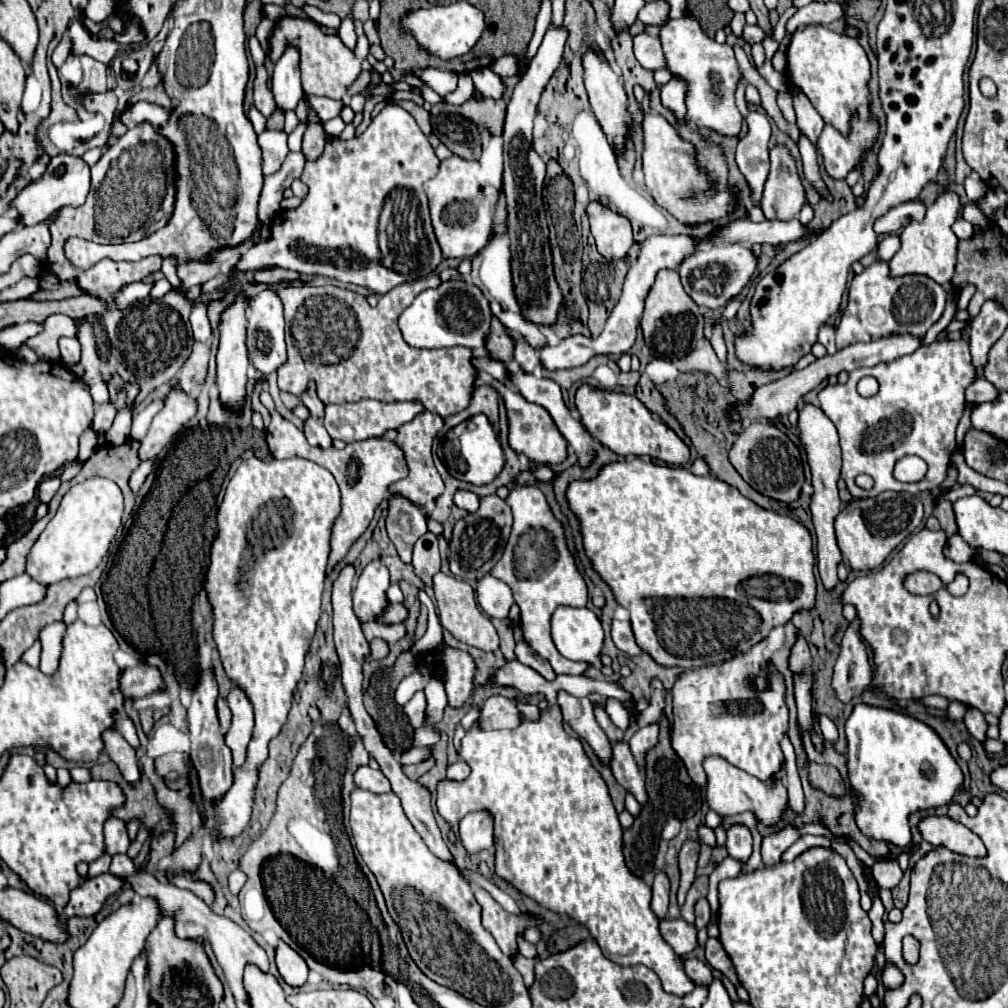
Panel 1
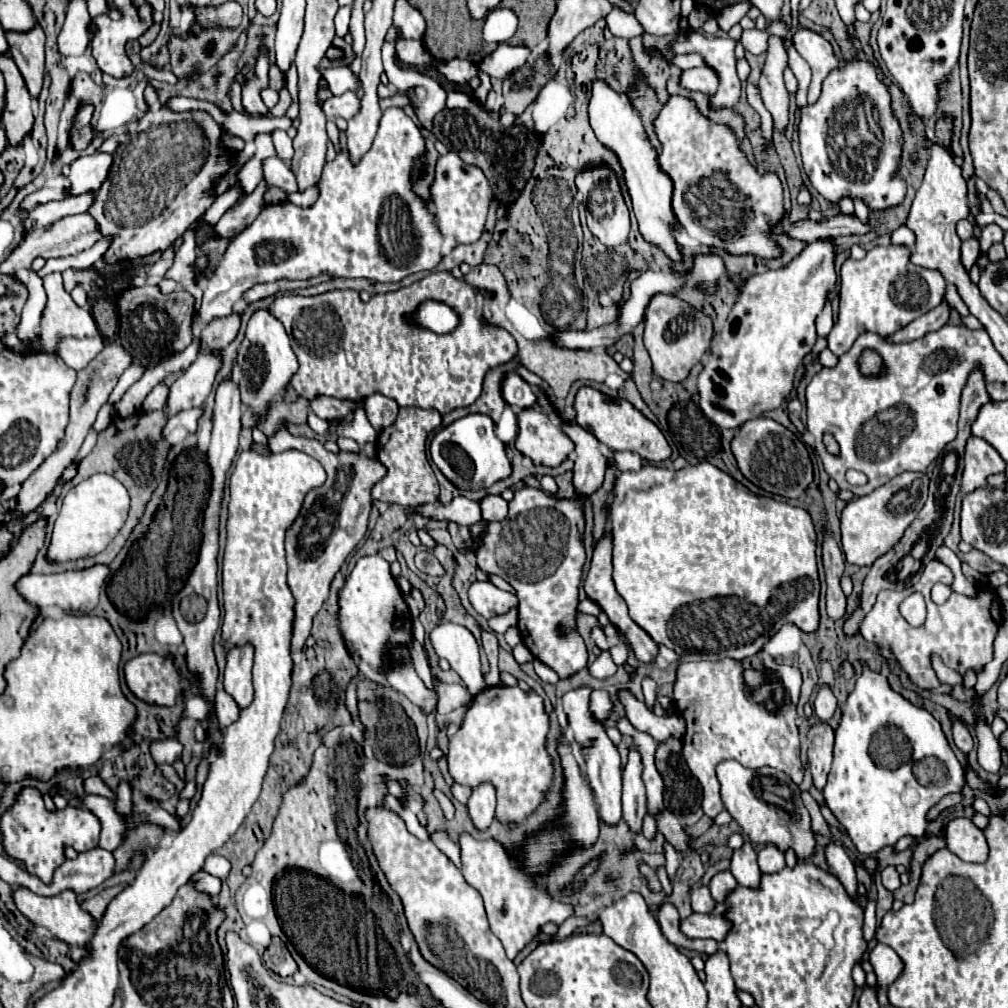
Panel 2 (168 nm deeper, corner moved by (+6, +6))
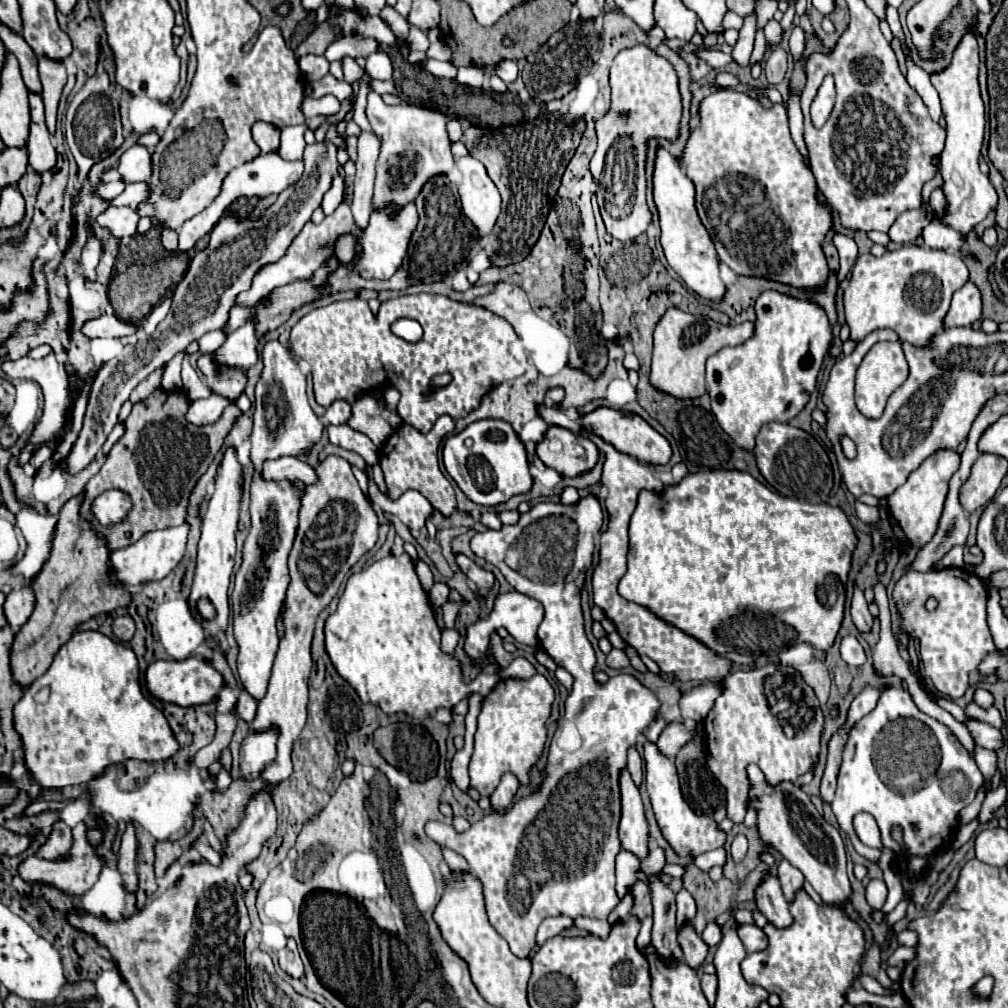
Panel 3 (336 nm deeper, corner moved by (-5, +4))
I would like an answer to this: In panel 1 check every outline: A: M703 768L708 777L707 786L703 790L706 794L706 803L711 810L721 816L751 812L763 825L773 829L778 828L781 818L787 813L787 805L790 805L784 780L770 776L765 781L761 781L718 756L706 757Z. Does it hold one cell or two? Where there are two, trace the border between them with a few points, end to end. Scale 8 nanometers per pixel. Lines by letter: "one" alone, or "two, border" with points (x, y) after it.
A: one

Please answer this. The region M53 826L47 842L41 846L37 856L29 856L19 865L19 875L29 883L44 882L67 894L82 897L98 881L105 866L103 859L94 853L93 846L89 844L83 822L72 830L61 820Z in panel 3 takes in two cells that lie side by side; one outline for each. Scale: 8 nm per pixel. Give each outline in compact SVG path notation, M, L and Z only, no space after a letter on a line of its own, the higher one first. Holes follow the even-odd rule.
M59 820L53 825L53 830L47 842L37 852L38 858L50 861L64 859L72 848L72 834L70 827Z
M83 822L76 825L71 830L71 834L73 838L72 848L64 859L50 861L38 858L38 856L29 856L19 865L19 875L21 875L22 879L29 883L44 882L75 896L82 897L86 891L89 891L94 883L98 881L100 872L105 864L103 859L94 853L93 846L89 844L87 829Z

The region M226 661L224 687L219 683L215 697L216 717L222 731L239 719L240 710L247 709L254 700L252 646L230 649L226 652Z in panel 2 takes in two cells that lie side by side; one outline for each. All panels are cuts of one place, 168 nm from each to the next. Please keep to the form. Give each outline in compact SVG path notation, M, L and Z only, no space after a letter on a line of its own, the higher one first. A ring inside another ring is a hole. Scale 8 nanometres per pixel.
M252 646L234 647L226 652L226 661L224 691L233 697L240 710L247 709L254 700L254 650Z
M219 683L219 688L216 689L215 705L220 730L224 731L225 728L239 719L240 709L233 697L224 691L224 687L221 687L221 683Z

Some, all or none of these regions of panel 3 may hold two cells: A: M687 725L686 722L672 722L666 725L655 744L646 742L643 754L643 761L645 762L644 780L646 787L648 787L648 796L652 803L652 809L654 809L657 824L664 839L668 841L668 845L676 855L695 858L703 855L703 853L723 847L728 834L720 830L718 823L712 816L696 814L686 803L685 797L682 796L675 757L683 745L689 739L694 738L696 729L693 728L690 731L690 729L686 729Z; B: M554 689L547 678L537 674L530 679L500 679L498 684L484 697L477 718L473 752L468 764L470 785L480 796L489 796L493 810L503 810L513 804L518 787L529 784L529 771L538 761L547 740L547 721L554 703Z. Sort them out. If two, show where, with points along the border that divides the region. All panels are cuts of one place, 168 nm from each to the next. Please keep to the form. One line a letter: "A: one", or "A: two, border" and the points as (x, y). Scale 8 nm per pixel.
A: two, border (655, 743), (657, 750), (674, 762)
B: two, border (520, 784), (517, 778), (508, 771), (500, 778), (489, 796)

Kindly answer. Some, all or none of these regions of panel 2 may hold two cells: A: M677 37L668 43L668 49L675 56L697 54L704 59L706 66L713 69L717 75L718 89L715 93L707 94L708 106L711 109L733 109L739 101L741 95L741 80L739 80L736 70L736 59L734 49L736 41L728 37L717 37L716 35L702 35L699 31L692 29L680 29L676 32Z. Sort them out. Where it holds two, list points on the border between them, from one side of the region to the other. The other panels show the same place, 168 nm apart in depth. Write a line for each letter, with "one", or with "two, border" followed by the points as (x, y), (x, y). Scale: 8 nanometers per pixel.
A: one

